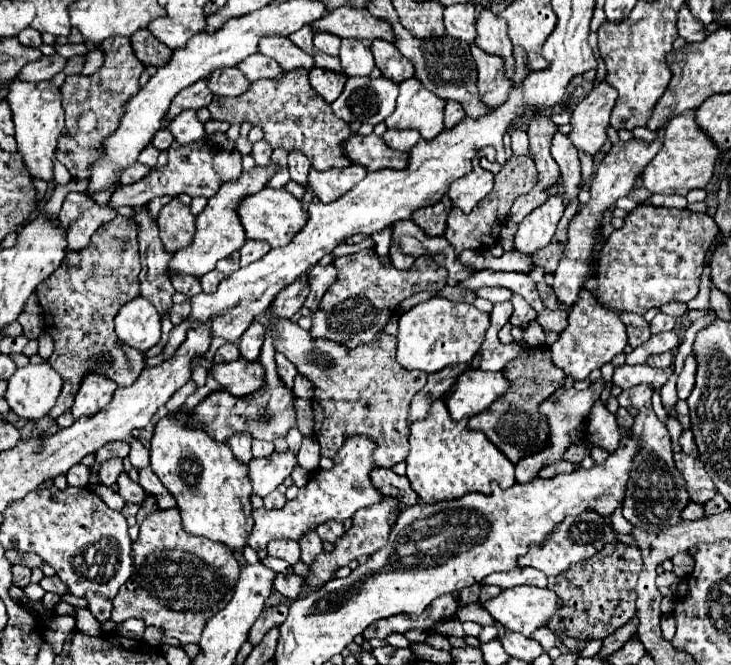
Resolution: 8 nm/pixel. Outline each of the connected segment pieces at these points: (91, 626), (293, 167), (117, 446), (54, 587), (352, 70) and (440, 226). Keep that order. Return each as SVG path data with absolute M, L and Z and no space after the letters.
M77 607L75 609L75 619L77 619L77 629L87 633L87 635L101 635L103 629L99 625L99 621L95 621L95 617L91 617L91 611L85 607Z
M291 151L289 153L289 173L291 173L291 179L299 185L303 185L307 189L307 173L311 169L311 163L309 159L301 153L301 151Z
M111 441L107 445L103 445L103 449L99 449L95 453L97 457L97 463L103 463L111 457L127 457L129 455L129 445L125 441Z
M53 575L53 577L43 577L43 579L39 581L39 585L41 585L45 591L53 591L53 593L59 593L59 595L67 593L65 583L63 583L57 575Z
M343 39L341 41L341 67L347 77L363 77L369 75L375 67L373 55L369 47L365 47L357 39Z
M445 195L441 201L437 201L431 207L423 207L423 209L415 209L415 213L411 215L411 219L427 233L427 235L443 235L445 231L445 221L447 215L451 211L451 199Z

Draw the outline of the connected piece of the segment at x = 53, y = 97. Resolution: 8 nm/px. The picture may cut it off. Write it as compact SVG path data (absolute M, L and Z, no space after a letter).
M13 81L9 87L7 101L13 111L17 151L23 155L27 171L31 173L33 179L41 179L47 183L53 181L53 155L57 151L57 139L65 127L61 91L51 81L39 81L39 83Z

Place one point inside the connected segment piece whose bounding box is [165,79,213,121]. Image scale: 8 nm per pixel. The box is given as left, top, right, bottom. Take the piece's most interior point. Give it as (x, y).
(198, 95)

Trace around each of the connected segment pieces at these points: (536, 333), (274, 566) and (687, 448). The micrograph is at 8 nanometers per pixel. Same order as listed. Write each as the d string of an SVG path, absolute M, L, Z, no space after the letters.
M531 321L531 325L522 331L520 327L513 326L511 329L511 335L515 342L525 341L527 345L545 345L545 333L543 333L543 327L539 325L539 321Z
M267 556L263 559L263 564L276 573L293 573L292 566L282 559Z
M683 431L681 439L679 439L679 445L681 445L683 453L697 457L697 445L695 445L695 441L693 441L693 433L691 433L691 431Z

